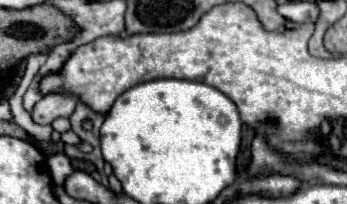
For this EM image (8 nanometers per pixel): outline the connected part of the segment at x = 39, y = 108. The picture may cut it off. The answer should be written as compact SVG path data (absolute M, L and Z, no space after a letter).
M46 94L32 110L32 118L38 124L50 124L52 120L64 116L68 118L78 104L76 94Z

